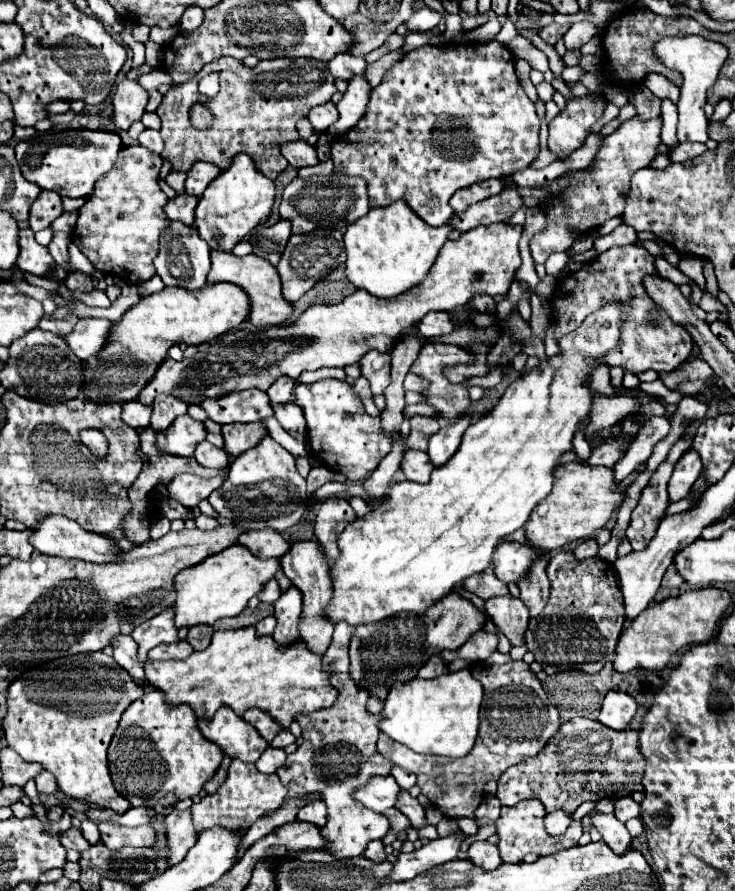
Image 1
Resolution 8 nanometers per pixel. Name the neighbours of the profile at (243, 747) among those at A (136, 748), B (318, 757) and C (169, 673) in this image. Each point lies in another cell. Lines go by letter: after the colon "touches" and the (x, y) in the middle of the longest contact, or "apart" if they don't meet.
A: touches (206, 737)
B: apart
C: touches (217, 709)

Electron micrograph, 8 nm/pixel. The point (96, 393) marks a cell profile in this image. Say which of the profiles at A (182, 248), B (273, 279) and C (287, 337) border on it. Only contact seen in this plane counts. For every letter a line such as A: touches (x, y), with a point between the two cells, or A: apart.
A: touches (185, 287)
B: touches (240, 287)
C: touches (151, 377)

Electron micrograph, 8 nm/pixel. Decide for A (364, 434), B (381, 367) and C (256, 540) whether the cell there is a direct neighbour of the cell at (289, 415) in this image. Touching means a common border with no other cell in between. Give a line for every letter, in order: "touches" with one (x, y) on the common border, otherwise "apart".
A: touches (303, 416)
B: apart
C: apart

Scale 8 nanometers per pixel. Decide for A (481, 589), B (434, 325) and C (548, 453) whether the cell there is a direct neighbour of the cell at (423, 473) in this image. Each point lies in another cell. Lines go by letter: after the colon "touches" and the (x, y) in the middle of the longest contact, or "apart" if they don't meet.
A: apart
B: apart
C: touches (420, 483)

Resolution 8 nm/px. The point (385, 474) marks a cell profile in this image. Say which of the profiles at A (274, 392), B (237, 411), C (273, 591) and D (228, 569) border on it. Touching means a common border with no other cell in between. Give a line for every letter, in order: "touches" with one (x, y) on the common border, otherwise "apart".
A: apart
B: apart
C: apart
D: apart

